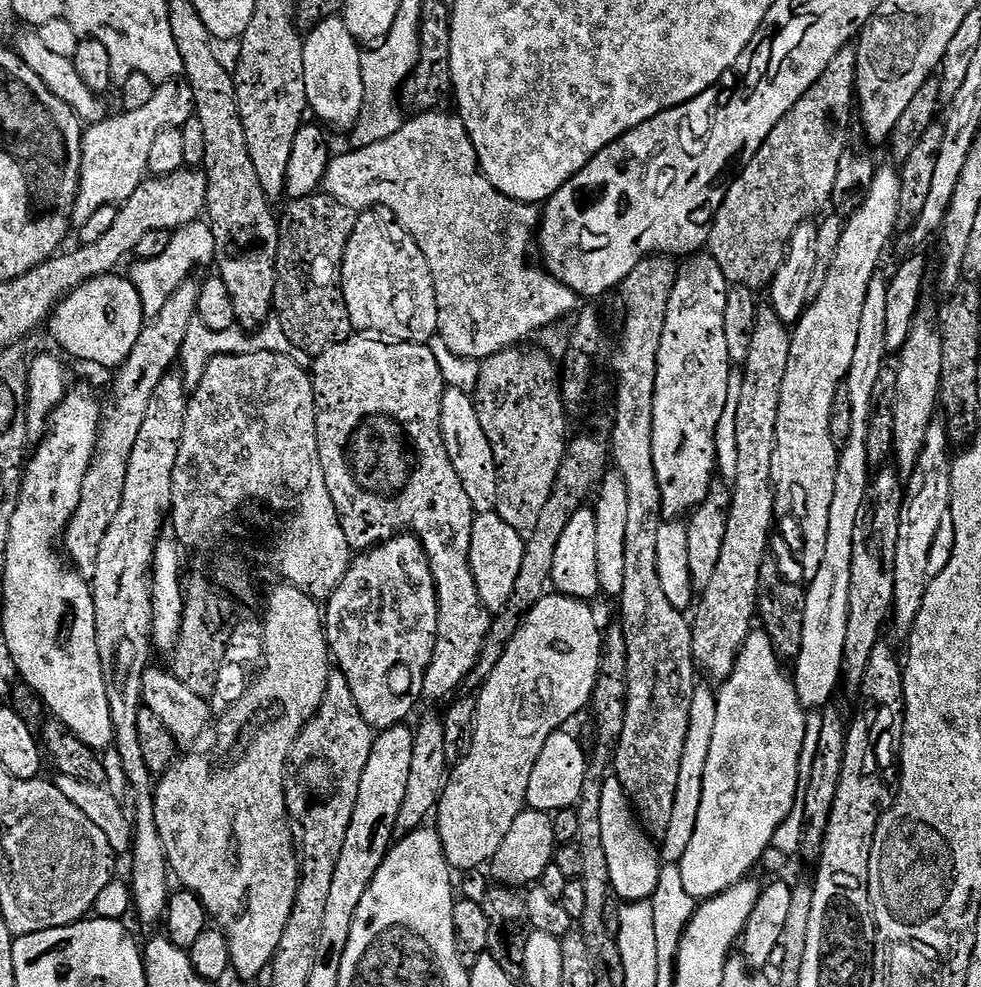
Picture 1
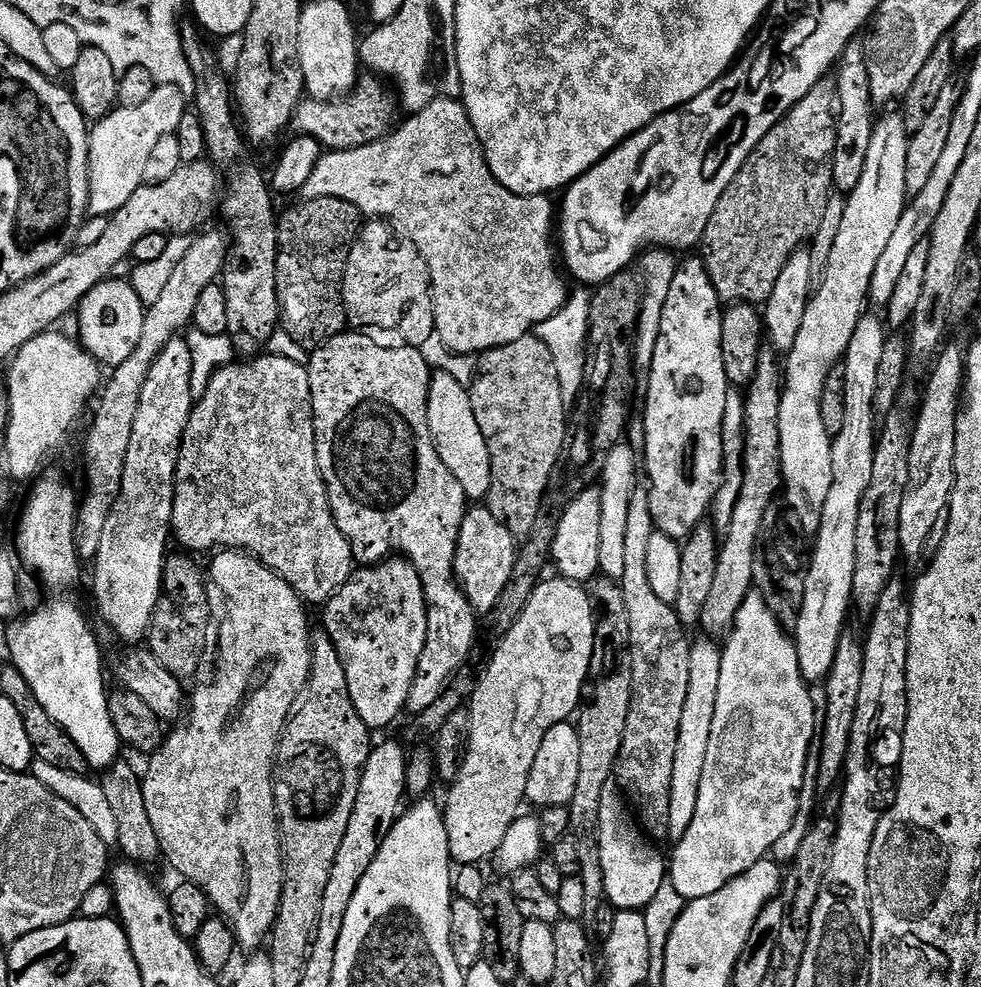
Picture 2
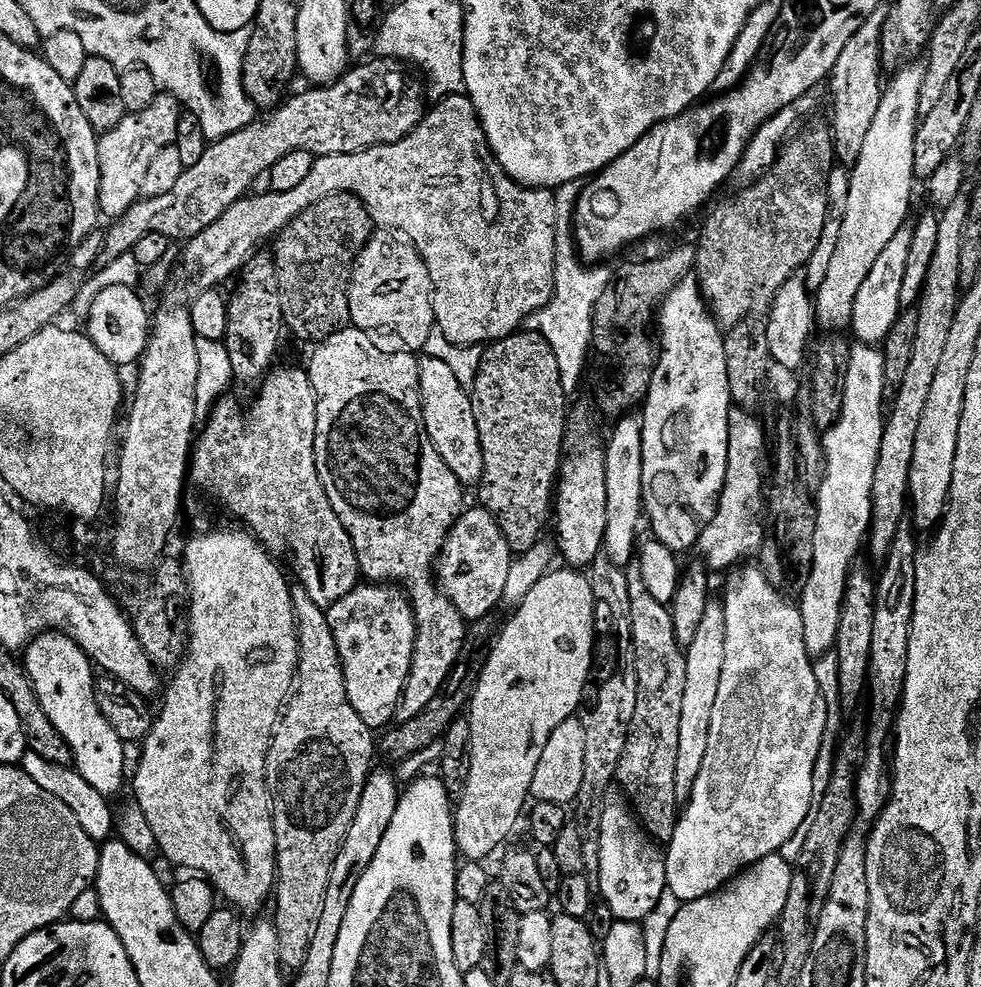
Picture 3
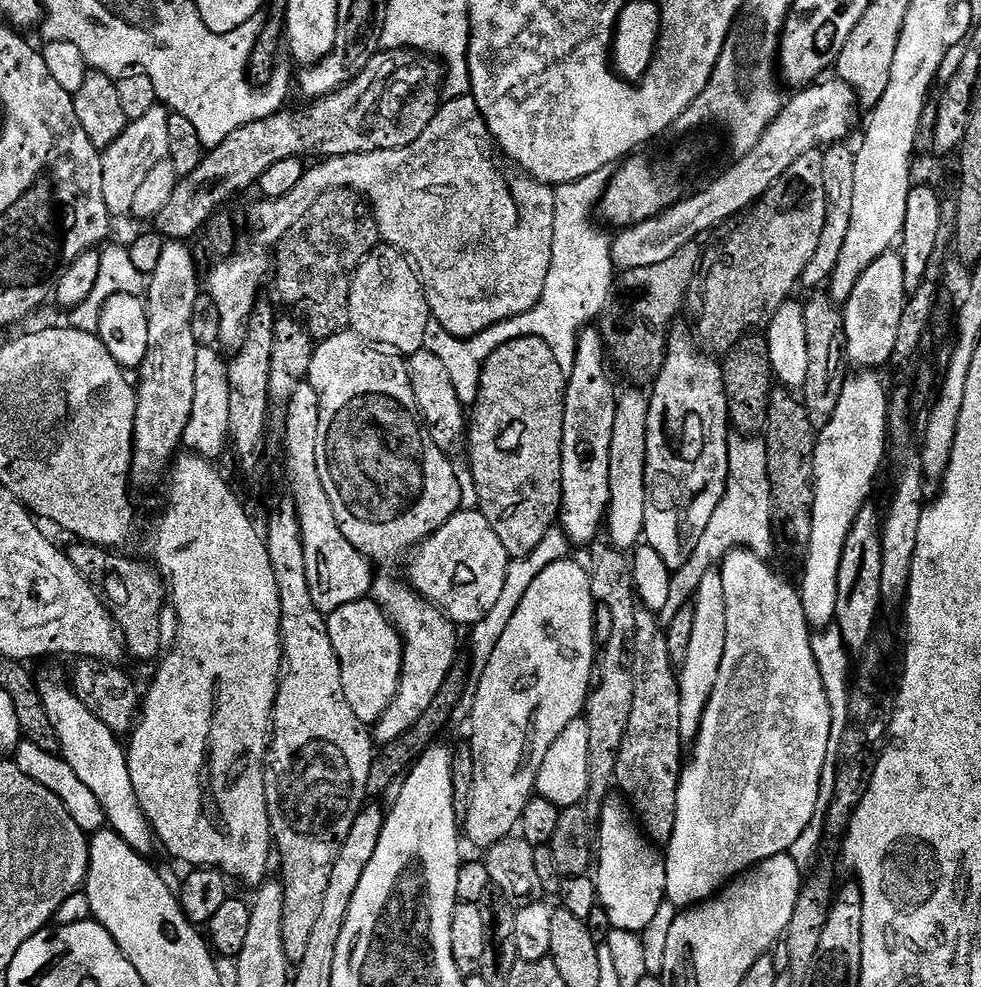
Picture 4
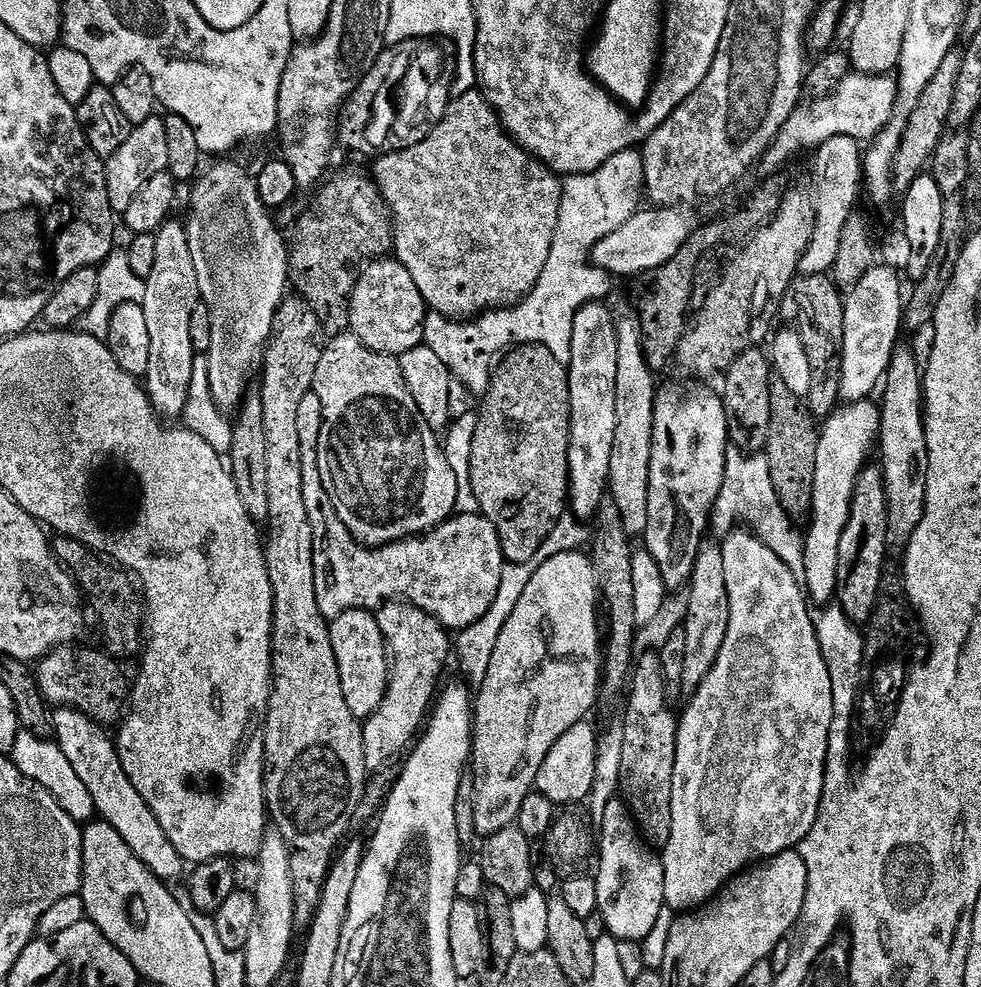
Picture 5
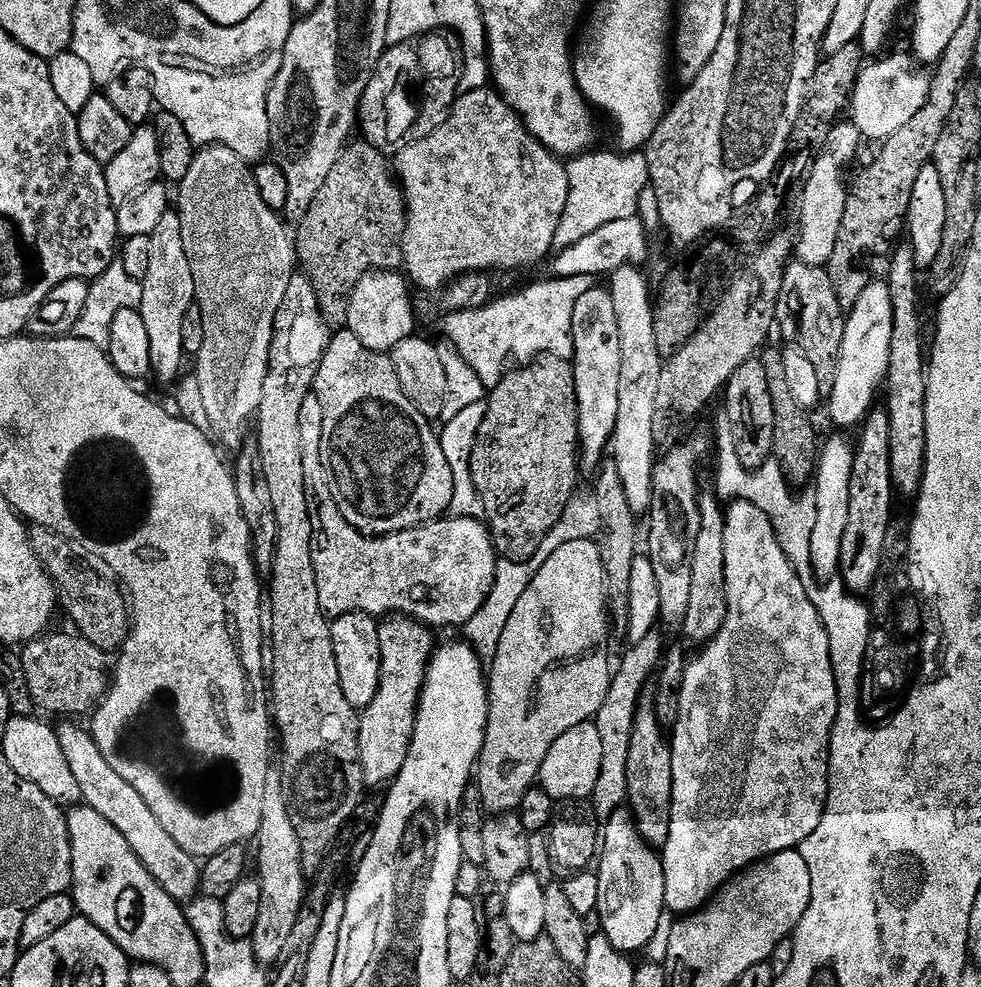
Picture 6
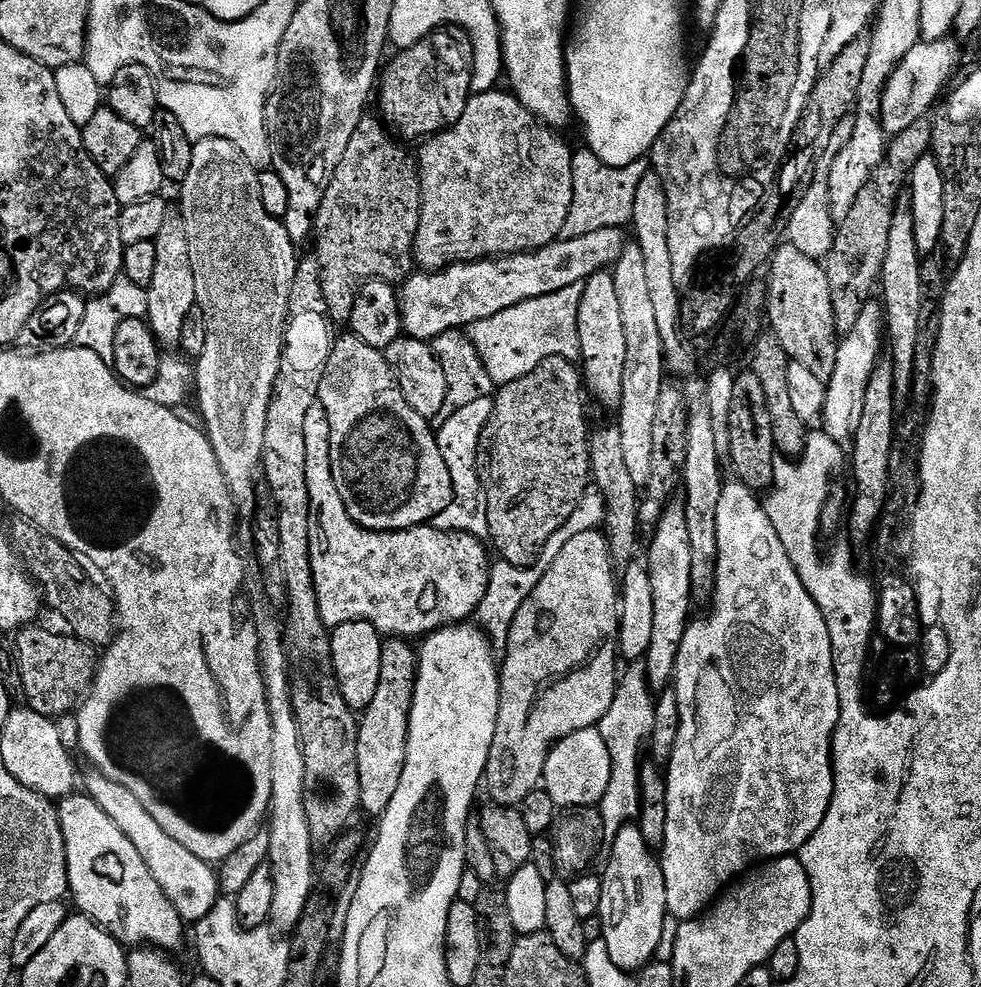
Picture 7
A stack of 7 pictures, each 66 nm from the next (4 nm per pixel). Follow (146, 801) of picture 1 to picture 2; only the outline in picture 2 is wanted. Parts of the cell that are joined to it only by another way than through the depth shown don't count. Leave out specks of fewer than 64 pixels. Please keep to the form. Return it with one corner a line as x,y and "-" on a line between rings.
177,338
172,340
166,346
166,350
162,350
162,354
158,354
158,358
150,366
150,374
146,374
146,386
142,386
142,398
140,399
140,405
138,406
138,414
134,414
134,434
130,434
130,450
126,450
126,466
124,467
124,473
122,474
122,490
120,491
120,496
116,500
115,506
112,508
112,513
110,514
110,519
106,522
106,530
102,534
102,542
98,545
98,554
94,561
94,567
96,567
96,573
92,576
92,592
96,595
96,608
100,611
100,616
105,620
106,623
112,627
112,632
120,640
125,640
128,646
136,646
141,643
147,637
148,630
152,626
152,615
156,612
156,608
160,604
160,598
162,593
165,591
164,587
164,562
168,559
170,555
170,549
168,549
168,540
170,544
170,537
172,536
172,515
174,514
174,490
176,489
176,467
178,466
178,454
180,453
180,443
184,440
184,431
186,430
186,422
190,418
192,413
192,406
194,403
194,397
192,394
192,356
190,346
188,345
187,339

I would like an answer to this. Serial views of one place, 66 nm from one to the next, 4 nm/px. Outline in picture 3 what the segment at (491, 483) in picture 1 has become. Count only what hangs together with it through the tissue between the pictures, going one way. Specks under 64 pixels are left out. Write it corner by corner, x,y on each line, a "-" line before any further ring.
427,354
419,357
420,362
420,401
422,418
426,422
426,434
434,442
434,450
450,466
450,474
465,486
479,485
484,476
484,455
482,438
478,438
478,422
474,418
474,406
469,389
458,382
458,377
450,371
446,362

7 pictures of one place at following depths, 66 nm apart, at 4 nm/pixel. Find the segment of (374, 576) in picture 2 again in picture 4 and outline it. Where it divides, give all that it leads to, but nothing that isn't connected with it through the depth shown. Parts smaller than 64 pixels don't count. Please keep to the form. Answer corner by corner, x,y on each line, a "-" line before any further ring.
371,598
346,602
346,606
338,606
338,610
327,613
326,619
330,642
334,642
334,654
338,654
338,662
342,666
342,690
346,694
346,702
350,702
350,710
358,714
363,724
374,726
390,706
394,694
398,694
404,657
404,641
400,638
400,631
388,621
388,616

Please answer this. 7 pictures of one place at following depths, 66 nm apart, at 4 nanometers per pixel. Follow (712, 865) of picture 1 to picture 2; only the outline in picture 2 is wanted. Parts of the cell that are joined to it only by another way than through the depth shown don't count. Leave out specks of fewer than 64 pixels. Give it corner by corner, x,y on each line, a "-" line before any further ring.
753,594
742,602
738,610
736,625
731,632
727,633
726,641
722,651
722,678
718,678
718,706
714,706
714,726
710,729
710,746
706,749
706,766
702,770
702,786
698,786
698,810
694,810
694,822
690,822
690,830
681,840
675,841
676,848
670,852
670,881
678,893
684,896
687,901
706,898
706,894
714,894
714,890
722,890
726,882
738,878
750,866
757,864
759,860
765,859
771,853
772,847
778,838
791,828
791,824
801,815
800,812
800,791
804,788
804,779
810,776
810,760
808,764
808,751
813,751
814,741
818,736
818,729
815,724
815,712
818,707
818,700
812,697
809,681
804,679
800,663
798,662
798,650
795,639
778,622
770,606
758,594

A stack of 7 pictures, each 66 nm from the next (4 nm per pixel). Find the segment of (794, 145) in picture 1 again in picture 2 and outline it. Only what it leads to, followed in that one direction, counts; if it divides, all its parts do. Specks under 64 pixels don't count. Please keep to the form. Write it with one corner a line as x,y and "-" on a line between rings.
825,78
819,80
810,90
810,94
806,94
806,98
802,98
793,108
784,116
783,120
771,128
766,134
766,138
762,138
760,144
752,151
752,156
742,166
742,170
734,178
734,182
730,182
730,186
726,186
726,194
722,194
722,198
718,198
718,206
714,206
714,214
710,214
710,222
704,231
704,239
702,241
703,259
708,266
708,273
712,276
712,281
716,287
716,293
720,295
721,301
724,302
743,302
746,304
763,305
770,298
770,294
774,290
774,282
778,282
778,274
782,274
782,268
790,262
790,258
795,252
801,251
805,247
804,244
813,239
816,233
820,231
820,223
824,221
824,215
828,209
828,202
833,195
832,183
834,177
832,174
832,159
834,158
834,150
838,142
838,118
840,117
840,98
839,88
835,79

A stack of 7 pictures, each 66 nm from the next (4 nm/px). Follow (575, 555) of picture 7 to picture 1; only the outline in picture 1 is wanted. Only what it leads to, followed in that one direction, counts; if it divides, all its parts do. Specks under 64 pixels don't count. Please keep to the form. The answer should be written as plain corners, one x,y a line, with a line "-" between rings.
546,594
535,604
528,612
528,615
520,621
518,634
510,638
498,666
490,674
490,678
485,682
484,687
479,689
475,697
476,719
472,730
472,738
468,745
468,751
465,752
459,762
451,769
447,777
444,790
440,793
440,802
436,806
434,813
434,827
436,833
440,835
442,850
448,860
449,868
453,870
480,870
485,867
492,859
494,854
498,854
498,846
502,846
502,838
510,834
510,826
518,814
525,811
528,799
526,790
530,786
530,774
534,770
534,762
538,762
538,754
542,754
542,746
546,746
546,738
550,734
561,731
564,724
571,716
576,716
580,711
589,707
592,699
592,692
596,689
596,679
600,677
600,653
604,651
604,636
602,635
602,624
596,621
596,616
592,613
593,605
591,603
576,600
573,596
564,596
561,594

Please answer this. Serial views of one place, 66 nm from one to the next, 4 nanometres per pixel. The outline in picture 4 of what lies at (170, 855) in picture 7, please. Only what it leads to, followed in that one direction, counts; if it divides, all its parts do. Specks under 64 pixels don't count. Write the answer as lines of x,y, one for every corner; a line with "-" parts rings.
48,680
39,685
40,695
44,698
46,714
50,714
50,722
54,725
54,734
58,734
60,743
59,755
82,778
82,782
102,802
104,819
107,827
117,832
135,852
141,856
151,857
154,833
142,806
138,802
138,794
134,790
134,782
128,769
128,753
125,745
119,744
117,733
110,731
86,706
76,697
67,683
59,684
56,680

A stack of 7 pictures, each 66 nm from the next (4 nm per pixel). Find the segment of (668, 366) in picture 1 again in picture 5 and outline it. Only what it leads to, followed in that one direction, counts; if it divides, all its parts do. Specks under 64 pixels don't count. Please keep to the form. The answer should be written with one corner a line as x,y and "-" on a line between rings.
688,382
685,388
661,387
656,393
654,438
650,454
650,518
646,518
643,547
658,562
662,582
670,590
680,590
692,579
694,562
705,543
704,531
710,528
710,517
722,490
726,454
730,447
726,410
719,391
711,392
700,382

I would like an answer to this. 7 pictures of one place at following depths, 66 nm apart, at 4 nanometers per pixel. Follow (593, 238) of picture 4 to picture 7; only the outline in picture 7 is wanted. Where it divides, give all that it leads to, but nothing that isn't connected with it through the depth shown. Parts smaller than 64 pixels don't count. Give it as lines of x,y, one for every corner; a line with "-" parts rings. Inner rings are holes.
577,151
572,157
574,194
563,235
581,236
590,234
602,226
627,225
634,214
634,194
638,190
638,182
642,182
649,170
650,164
647,159
630,162
630,166
611,168
603,164
593,152
-
580,288
558,290
554,294
546,294
542,298
530,298
526,302
518,302
518,306
510,306
502,310
502,314
494,314
494,318
482,318
469,324
466,335
477,348
478,358
482,360
490,378
496,386
503,386
530,374
546,358
562,358
563,360
579,361
580,339
576,323
578,322
578,302

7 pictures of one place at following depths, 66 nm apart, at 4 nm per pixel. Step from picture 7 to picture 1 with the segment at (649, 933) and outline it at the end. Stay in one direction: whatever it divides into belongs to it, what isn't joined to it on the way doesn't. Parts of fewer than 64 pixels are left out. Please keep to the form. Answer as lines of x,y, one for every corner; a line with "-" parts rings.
615,774
605,775
602,786
602,843
606,845
606,863
610,865
612,892
621,901
648,900
658,886
662,867
657,841
645,832
636,819
636,810

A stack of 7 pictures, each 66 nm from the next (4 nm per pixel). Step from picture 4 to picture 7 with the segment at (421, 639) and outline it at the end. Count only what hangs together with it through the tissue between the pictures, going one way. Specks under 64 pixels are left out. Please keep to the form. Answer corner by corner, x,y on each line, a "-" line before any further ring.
388,638
382,646
382,674
378,674
378,691
370,706
366,706
358,720
356,730
356,761
360,783
360,808
373,818
384,815
390,806
402,770
406,766
408,745
408,719
412,713
412,699
416,689
416,662
418,652
404,638

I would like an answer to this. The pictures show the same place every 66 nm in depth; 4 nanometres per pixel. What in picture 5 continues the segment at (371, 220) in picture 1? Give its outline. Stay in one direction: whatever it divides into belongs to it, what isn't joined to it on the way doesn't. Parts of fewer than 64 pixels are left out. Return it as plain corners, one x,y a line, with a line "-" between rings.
395,258
374,260
357,278
348,310
348,322
351,335
357,336
370,350
384,352
388,356
397,358
406,350
414,350
424,339
425,315
426,305
422,294
418,294
418,286
414,286
414,278
410,278
410,270
406,270
406,266
402,266
399,260

